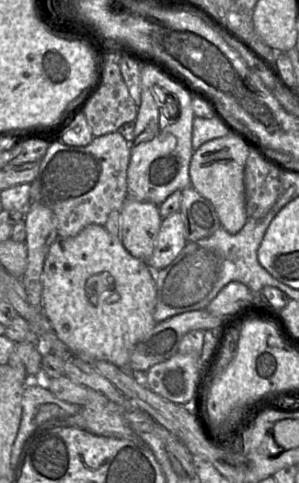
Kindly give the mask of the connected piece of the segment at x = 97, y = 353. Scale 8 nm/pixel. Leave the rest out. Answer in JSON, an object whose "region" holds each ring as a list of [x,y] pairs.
{"region":[[[91,224],[77,235],[67,238],[57,238],[49,248],[42,270],[42,306],[51,326],[68,350],[85,361],[91,363],[96,360],[108,361],[117,367],[129,369],[130,354],[135,345],[140,342],[156,325],[153,313],[156,305],[156,283],[149,271],[149,266],[140,259],[133,257],[124,247],[120,237],[111,235],[103,225]]]}

